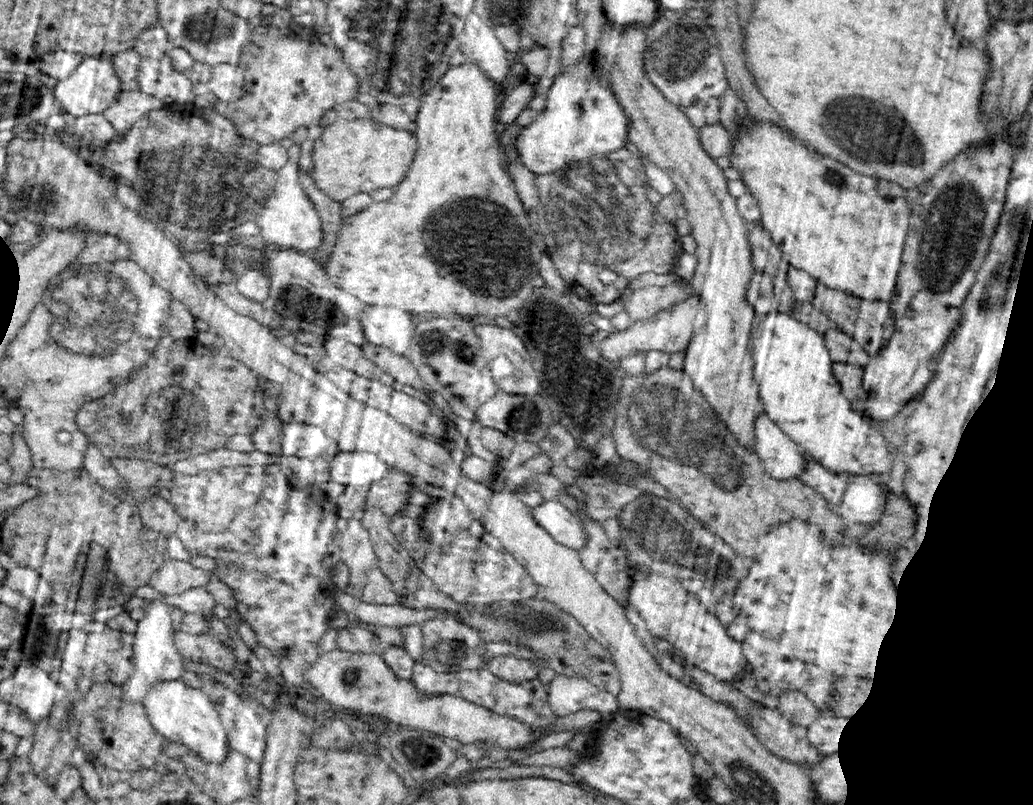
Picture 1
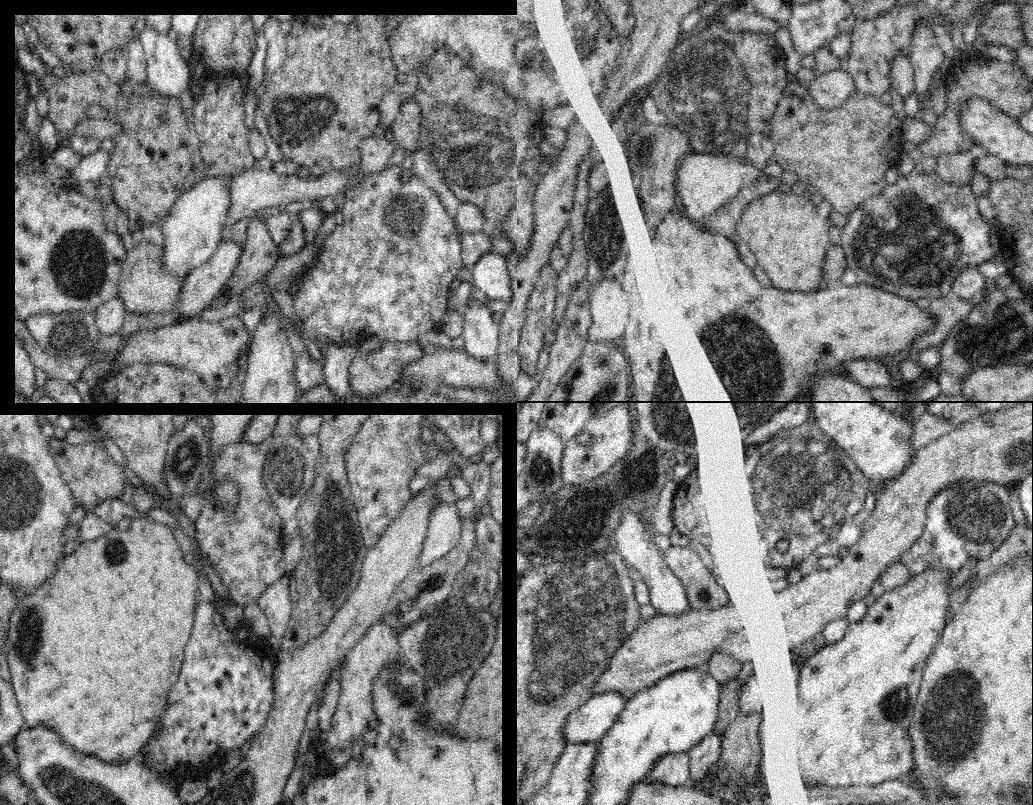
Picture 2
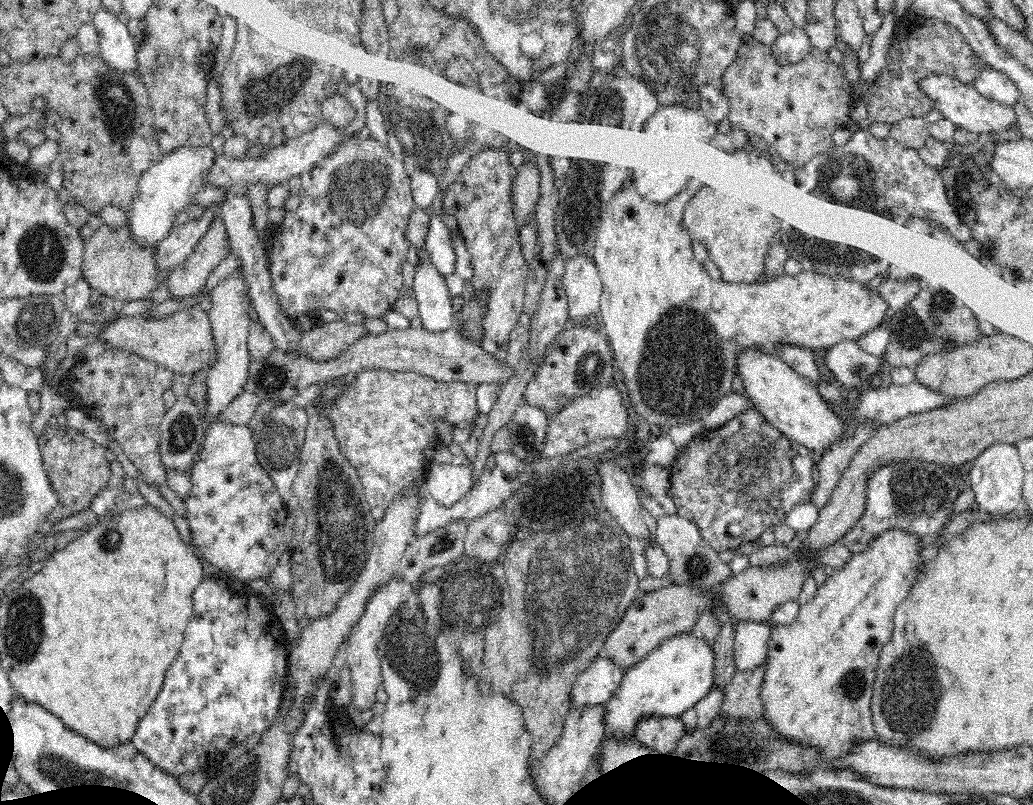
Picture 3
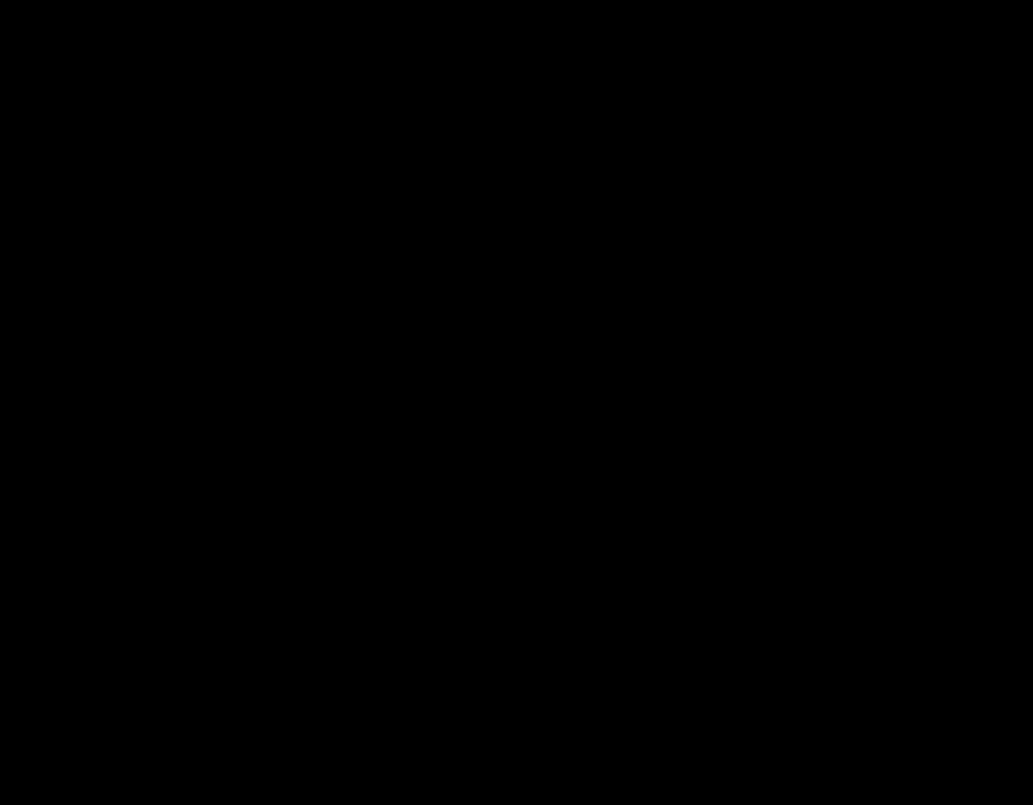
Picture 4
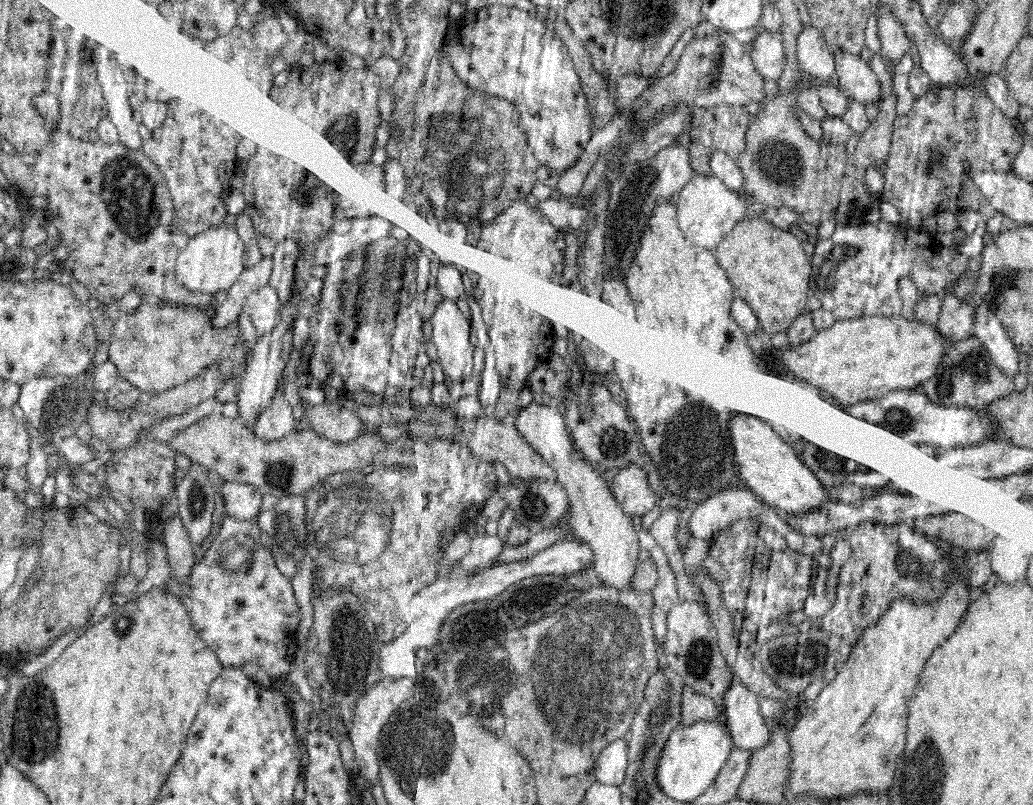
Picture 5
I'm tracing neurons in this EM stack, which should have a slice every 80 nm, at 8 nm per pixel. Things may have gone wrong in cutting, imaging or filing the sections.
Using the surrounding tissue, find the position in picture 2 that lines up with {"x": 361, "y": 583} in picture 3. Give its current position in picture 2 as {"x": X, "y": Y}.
{"x": 352, "y": 613}

